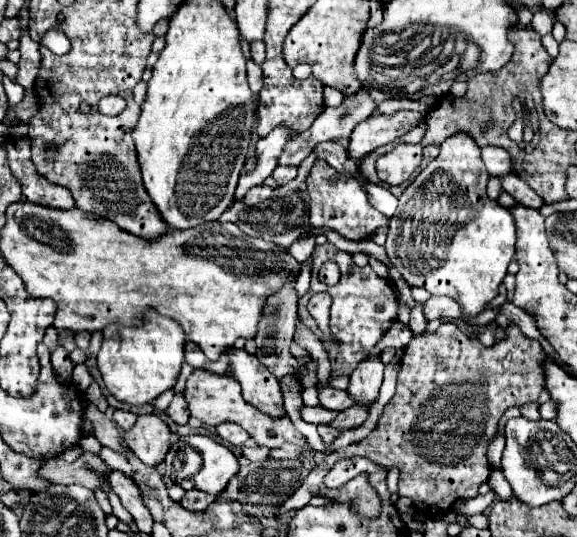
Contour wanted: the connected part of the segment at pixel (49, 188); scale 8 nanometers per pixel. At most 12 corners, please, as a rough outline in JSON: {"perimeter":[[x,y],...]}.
{"perimeter":[[31,172],[21,176],[23,200],[73,208],[71,192]]}

